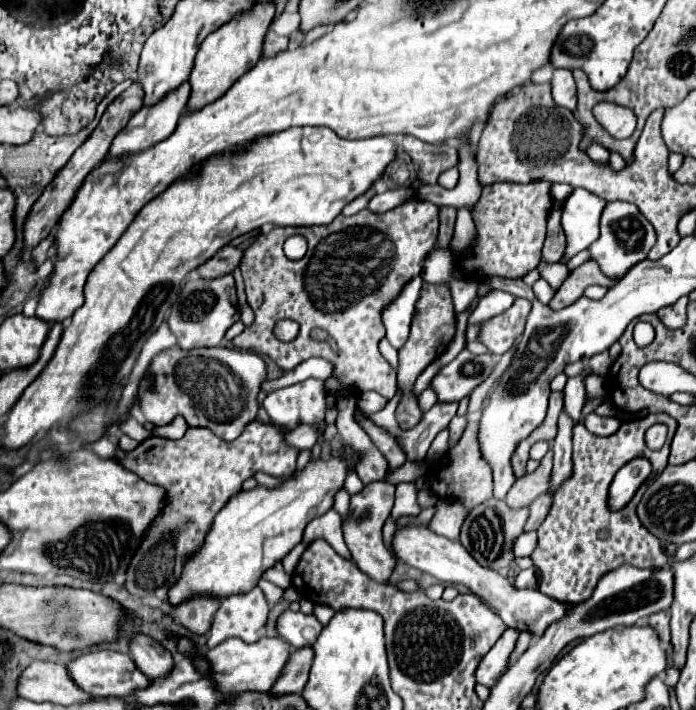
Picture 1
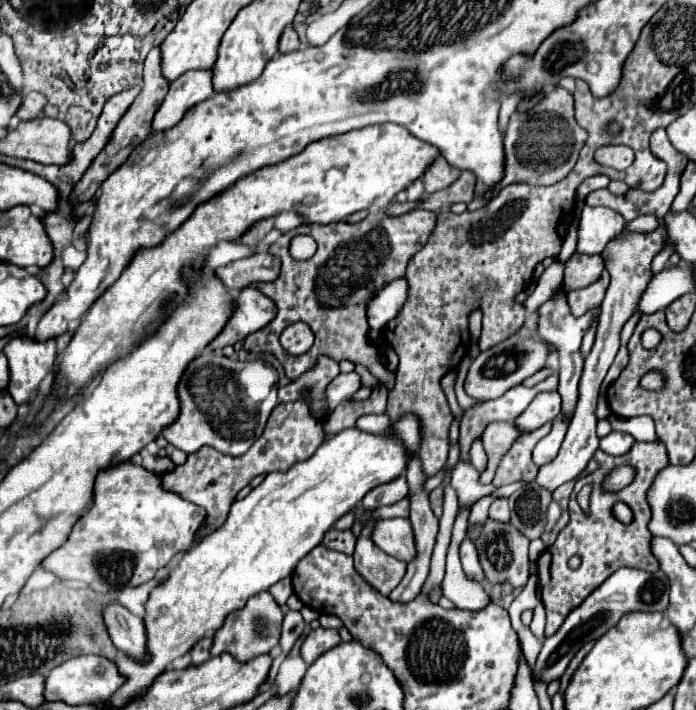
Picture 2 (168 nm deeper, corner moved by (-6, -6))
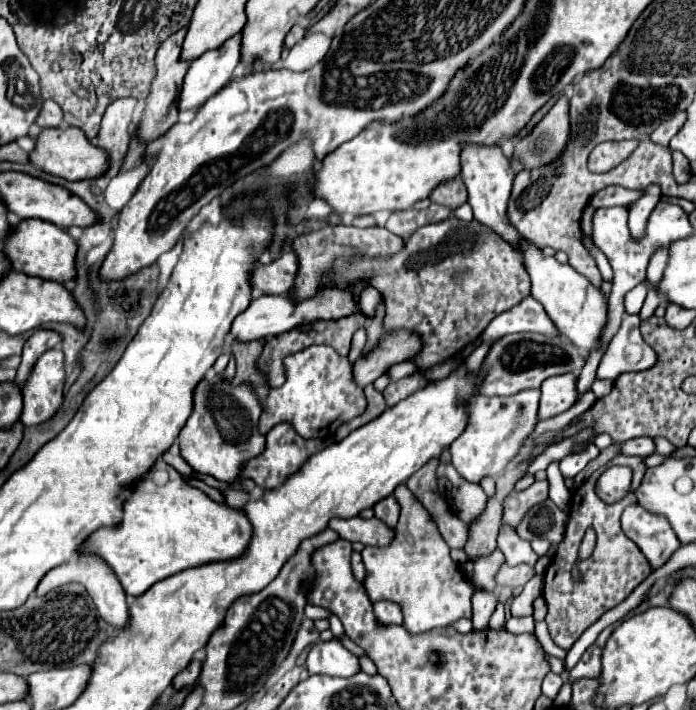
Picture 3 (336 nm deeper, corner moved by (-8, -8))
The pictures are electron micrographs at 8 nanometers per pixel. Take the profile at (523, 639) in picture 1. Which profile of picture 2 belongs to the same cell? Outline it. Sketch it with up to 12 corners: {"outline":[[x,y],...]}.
{"outline":[[539,603],[531,621],[537,639],[545,639],[545,607]]}

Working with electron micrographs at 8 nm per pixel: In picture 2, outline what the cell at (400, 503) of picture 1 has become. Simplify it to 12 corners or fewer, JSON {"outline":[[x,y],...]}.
{"outline":[[473,541],[461,543],[461,563],[467,579],[485,581]]}

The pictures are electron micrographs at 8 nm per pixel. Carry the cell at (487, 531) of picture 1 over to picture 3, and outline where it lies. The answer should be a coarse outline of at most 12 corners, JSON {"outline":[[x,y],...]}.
{"outline":[[503,563],[495,575],[497,585],[525,585],[535,569],[527,563],[507,567]]}

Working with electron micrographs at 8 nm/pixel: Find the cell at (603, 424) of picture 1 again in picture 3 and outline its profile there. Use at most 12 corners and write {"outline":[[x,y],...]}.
{"outline":[[637,437],[617,443],[621,455],[651,455],[653,439]]}

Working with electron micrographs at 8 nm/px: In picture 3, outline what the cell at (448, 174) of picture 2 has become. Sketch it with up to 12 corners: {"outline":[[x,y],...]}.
{"outline":[[451,179],[431,191],[433,203],[455,209],[467,201],[463,181]]}

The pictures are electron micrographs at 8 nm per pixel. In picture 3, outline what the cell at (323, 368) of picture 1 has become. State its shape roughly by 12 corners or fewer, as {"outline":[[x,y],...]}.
{"outline":[[365,329],[353,335],[350,353],[347,357],[351,365],[357,361],[365,347]]}

